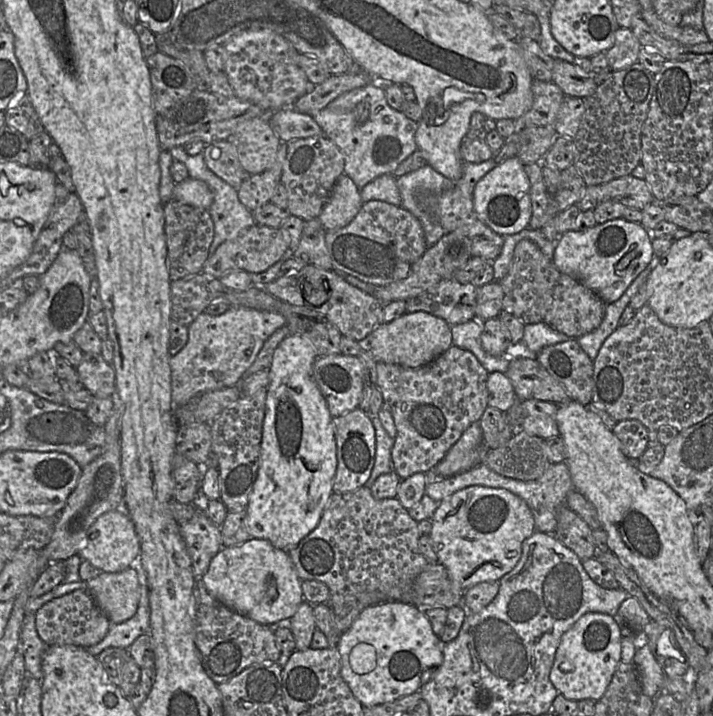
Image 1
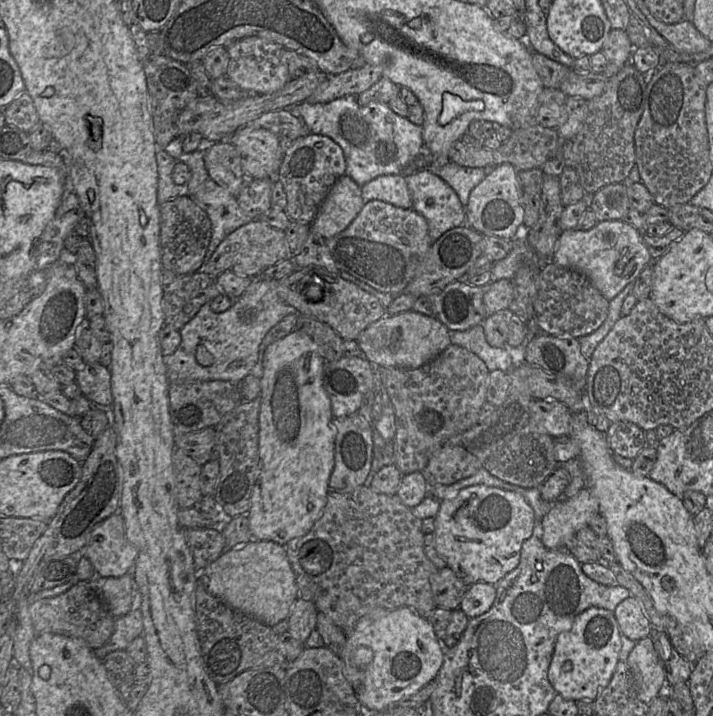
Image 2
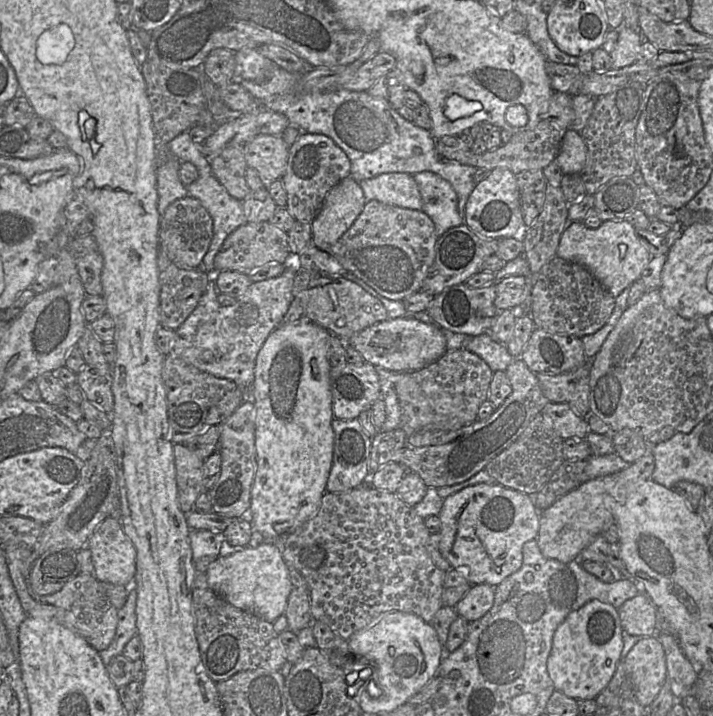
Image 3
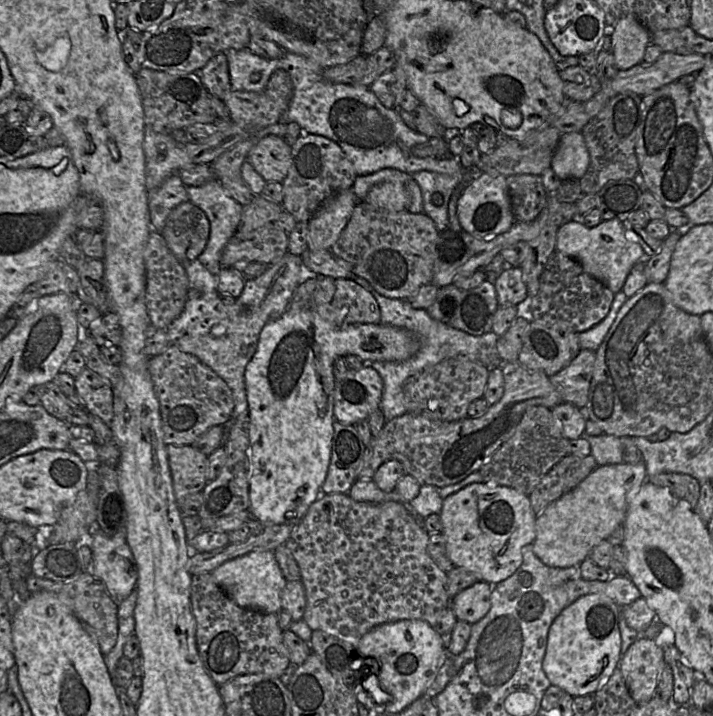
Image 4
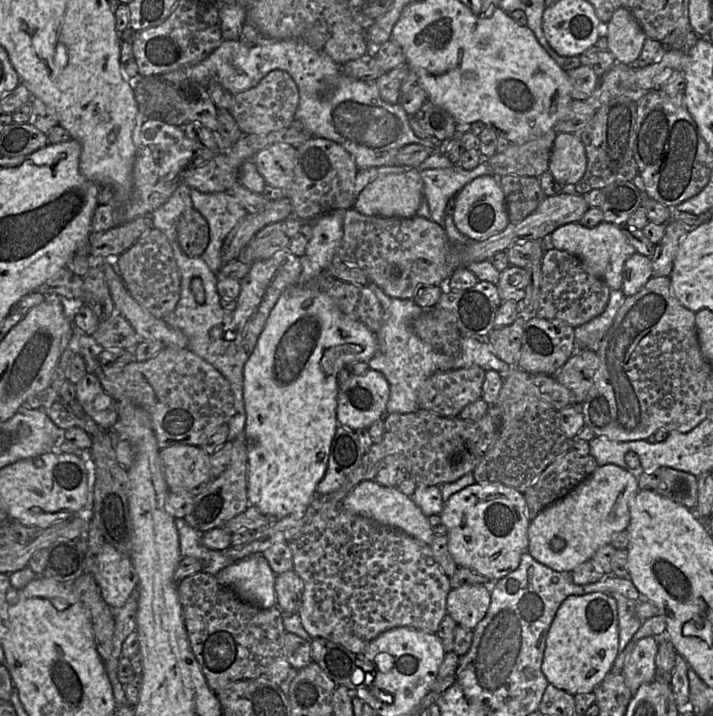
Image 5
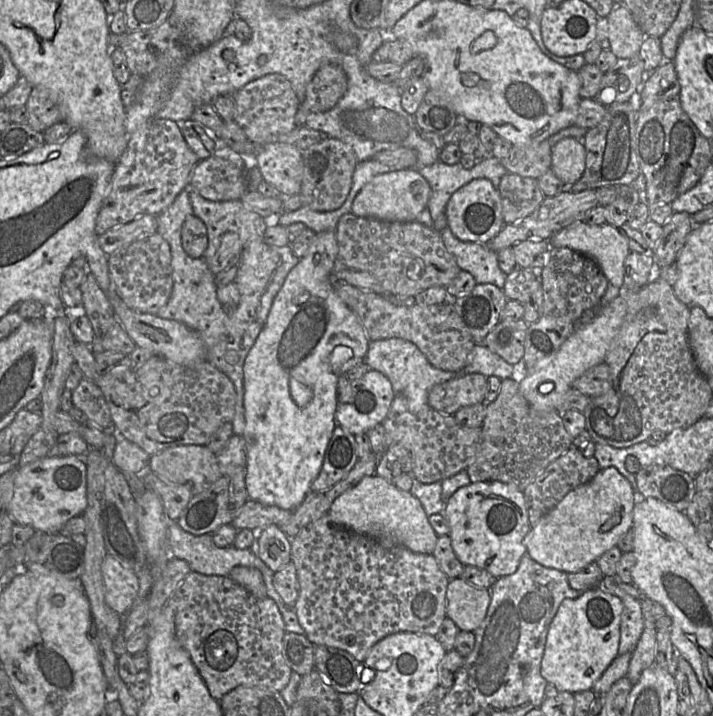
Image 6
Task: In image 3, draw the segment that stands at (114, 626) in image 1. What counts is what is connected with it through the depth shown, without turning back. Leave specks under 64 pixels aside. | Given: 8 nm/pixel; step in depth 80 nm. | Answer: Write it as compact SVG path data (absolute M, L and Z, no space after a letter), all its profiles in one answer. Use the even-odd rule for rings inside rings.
M130 589L124 606L118 610L115 636L108 648L99 652L105 667L115 656L122 654L125 645L137 634L136 602L137 592Z

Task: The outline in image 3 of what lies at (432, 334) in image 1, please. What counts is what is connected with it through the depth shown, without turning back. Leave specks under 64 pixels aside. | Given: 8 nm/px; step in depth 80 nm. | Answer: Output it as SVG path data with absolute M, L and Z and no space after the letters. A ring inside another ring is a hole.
M412 317L386 319L353 335L346 344L354 347L366 363L392 372L419 371L442 357L447 351L444 331L434 323Z

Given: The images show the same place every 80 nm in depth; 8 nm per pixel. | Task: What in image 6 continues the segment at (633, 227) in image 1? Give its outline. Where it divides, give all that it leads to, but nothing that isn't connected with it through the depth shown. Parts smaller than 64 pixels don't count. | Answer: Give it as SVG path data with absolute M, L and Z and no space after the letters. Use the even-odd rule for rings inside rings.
M584 221L574 222L556 232L548 241L551 247L567 247L592 258L611 285L619 289L623 287L624 261L630 252L630 248L618 228L608 223L591 225Z

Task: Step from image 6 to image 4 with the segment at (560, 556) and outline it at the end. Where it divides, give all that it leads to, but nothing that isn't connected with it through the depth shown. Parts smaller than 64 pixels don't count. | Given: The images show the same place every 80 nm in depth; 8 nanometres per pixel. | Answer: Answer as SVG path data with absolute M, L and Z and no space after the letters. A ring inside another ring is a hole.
M643 461L638 464L597 466L573 490L546 506L535 521L534 554L547 566L569 568L589 557L592 549L610 534L626 517L628 503L647 480Z

